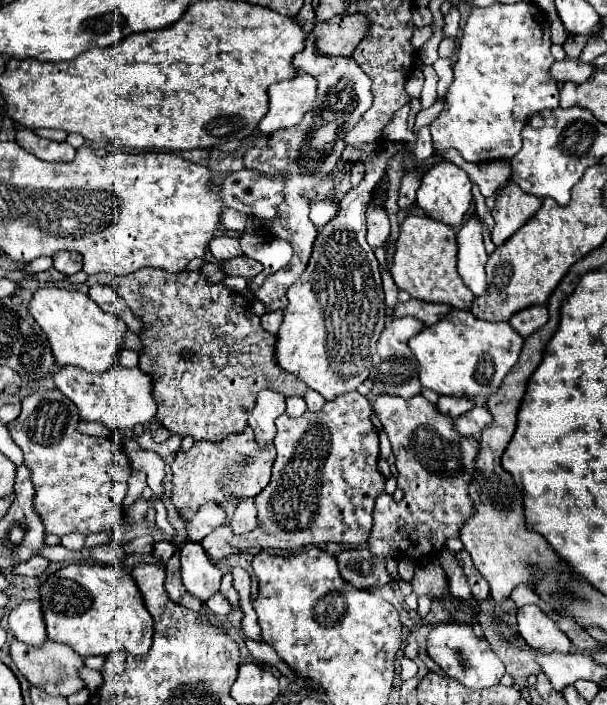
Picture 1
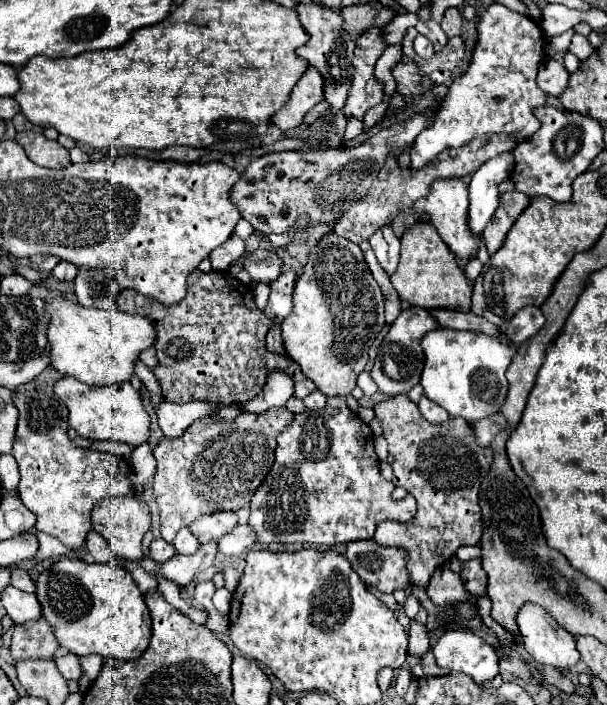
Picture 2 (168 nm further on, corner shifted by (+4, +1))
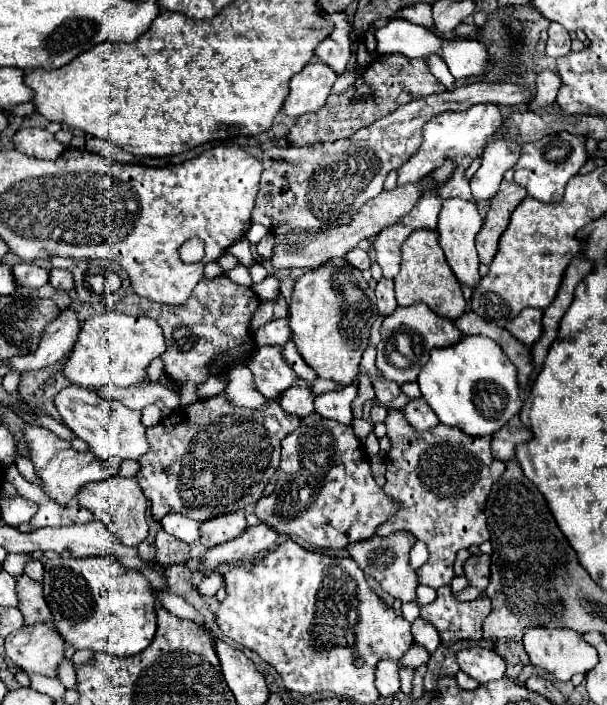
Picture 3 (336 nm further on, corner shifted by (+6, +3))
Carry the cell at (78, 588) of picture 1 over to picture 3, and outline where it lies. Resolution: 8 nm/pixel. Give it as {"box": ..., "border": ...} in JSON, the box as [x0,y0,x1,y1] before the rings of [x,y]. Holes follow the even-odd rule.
{"box":[44,556,156,656],"border":[[[86,556],[50,558],[44,564],[44,598],[52,612],[54,628],[60,632],[64,642],[76,650],[88,648],[92,652],[110,652],[114,656],[134,656],[148,648],[156,632],[156,598],[150,580],[140,570],[124,568],[116,556]]]}

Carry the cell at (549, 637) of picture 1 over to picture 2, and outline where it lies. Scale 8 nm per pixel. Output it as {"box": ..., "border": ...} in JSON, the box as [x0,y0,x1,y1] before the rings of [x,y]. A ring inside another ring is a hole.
{"box":[516,606,580,668],"border":[[[522,606],[516,624],[524,648],[538,664],[572,668],[580,660],[574,636],[566,632],[562,626],[558,626],[550,618],[550,614],[546,614],[546,610],[542,610],[540,606]]]}

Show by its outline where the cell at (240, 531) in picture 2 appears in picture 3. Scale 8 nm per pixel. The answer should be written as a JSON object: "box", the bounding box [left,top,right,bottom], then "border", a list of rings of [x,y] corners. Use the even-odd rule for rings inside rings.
{"box":[198,524,280,574],"border":[[[258,524],[258,526],[250,526],[244,536],[238,536],[236,540],[230,540],[228,544],[216,546],[206,550],[206,554],[202,556],[202,566],[198,568],[204,574],[214,572],[220,564],[228,564],[228,562],[236,562],[236,560],[244,560],[244,558],[252,558],[272,546],[276,546],[280,534],[270,528],[268,524]]]}

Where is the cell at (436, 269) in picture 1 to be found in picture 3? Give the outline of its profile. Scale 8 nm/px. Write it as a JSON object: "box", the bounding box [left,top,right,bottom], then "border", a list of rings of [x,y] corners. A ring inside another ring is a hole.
{"box":[394,230,466,320],"border":[[[416,230],[402,244],[402,268],[400,268],[400,274],[394,278],[394,290],[396,290],[398,306],[424,302],[426,306],[430,306],[434,312],[438,312],[442,318],[448,318],[448,320],[460,318],[466,308],[460,282],[450,270],[444,258],[444,252],[438,244],[438,232],[434,230]]]}

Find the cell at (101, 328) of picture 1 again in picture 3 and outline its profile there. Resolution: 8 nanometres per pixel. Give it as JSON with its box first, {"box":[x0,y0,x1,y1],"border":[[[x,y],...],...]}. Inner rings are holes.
{"box":[64,312,166,388],"border":[[[102,312],[88,318],[80,330],[74,350],[64,366],[64,376],[82,388],[98,388],[104,384],[134,386],[146,380],[148,364],[164,354],[166,344],[156,320],[148,316],[126,316]]]}

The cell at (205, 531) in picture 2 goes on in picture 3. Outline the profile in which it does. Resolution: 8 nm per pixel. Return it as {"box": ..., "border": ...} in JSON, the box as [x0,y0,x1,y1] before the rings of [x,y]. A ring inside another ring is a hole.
{"box":[200,512,248,548],"border":[[[244,512],[216,516],[216,520],[206,520],[204,524],[200,524],[200,542],[206,548],[212,548],[238,538],[240,534],[244,534],[244,528],[248,528]]]}

